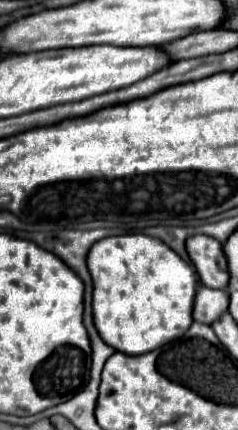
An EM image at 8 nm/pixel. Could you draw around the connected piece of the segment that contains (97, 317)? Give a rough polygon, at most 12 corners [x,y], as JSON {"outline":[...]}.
{"outline":[[165,242],[87,254],[93,324],[123,354],[191,326],[197,276]]}

